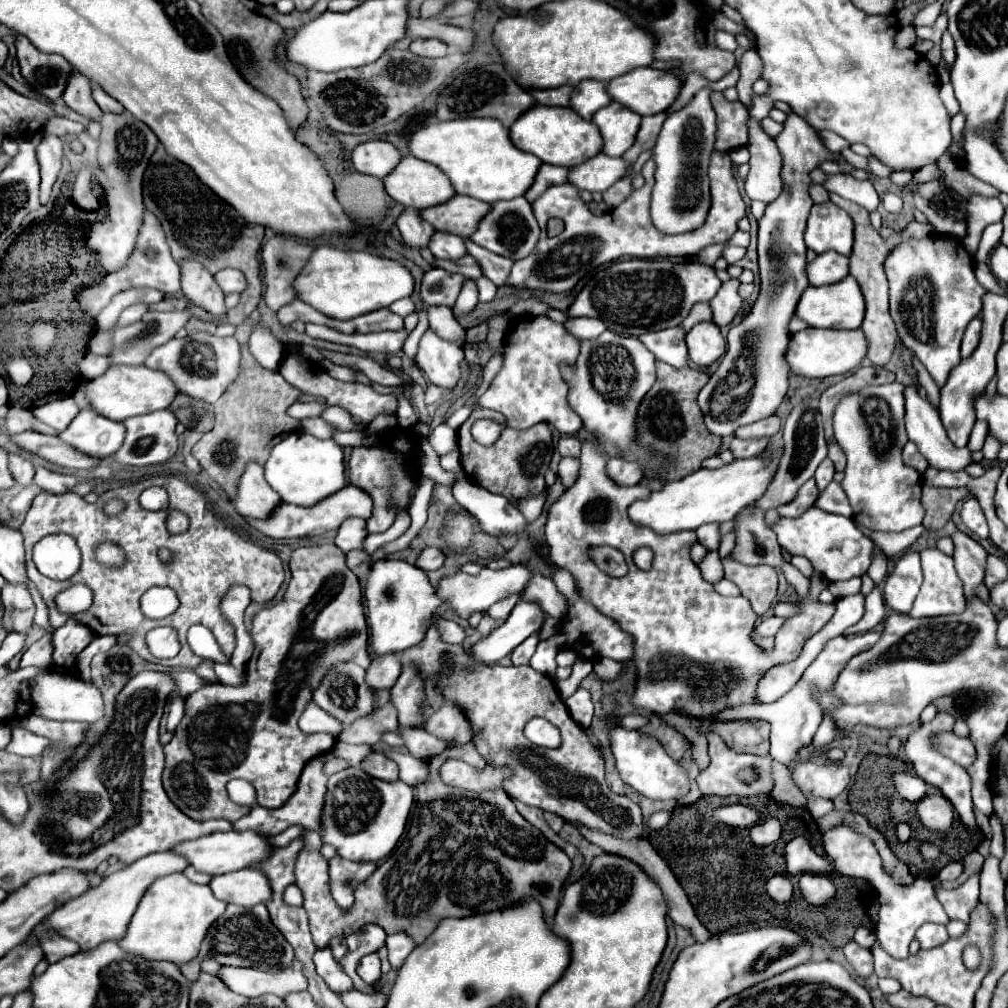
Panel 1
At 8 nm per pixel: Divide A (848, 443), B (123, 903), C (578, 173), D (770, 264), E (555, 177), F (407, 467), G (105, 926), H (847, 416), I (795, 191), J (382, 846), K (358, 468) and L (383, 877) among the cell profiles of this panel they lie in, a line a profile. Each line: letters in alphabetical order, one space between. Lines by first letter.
A H
B G
C
D I
E
F K
J
L

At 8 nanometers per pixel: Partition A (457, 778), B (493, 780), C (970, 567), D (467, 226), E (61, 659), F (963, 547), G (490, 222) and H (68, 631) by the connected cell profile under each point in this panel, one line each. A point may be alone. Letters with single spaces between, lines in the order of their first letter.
A B
C F
D
E H
G

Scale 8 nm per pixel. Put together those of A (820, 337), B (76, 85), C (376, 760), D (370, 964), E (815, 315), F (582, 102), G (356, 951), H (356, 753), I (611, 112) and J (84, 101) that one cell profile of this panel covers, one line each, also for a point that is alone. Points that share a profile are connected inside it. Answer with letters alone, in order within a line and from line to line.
A
B J
C
D
E
F
G
H
I

